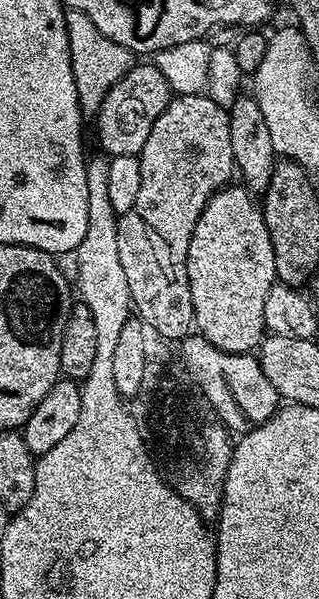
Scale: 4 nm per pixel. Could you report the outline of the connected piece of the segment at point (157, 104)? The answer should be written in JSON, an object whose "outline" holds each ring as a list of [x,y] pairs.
{"outline":[[[139,61],[132,65],[113,85],[101,105],[101,109],[94,116],[93,122],[99,130],[99,147],[104,156],[139,155],[143,151],[145,141],[149,141],[149,129],[153,129],[153,121],[165,113],[173,92],[161,70],[154,62]]]}

